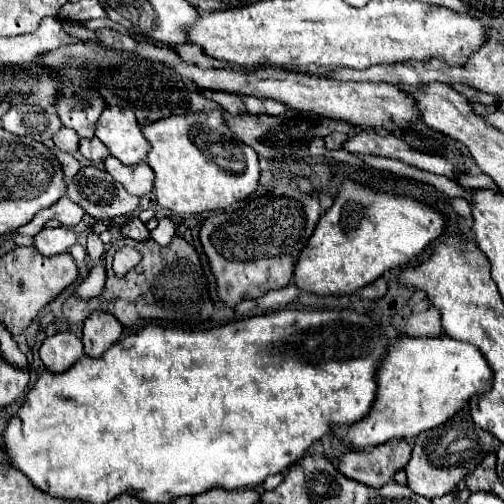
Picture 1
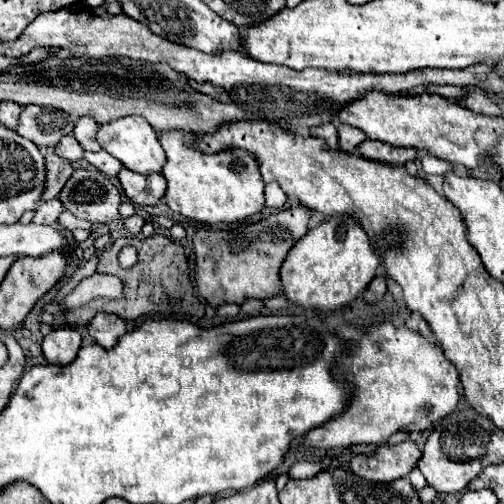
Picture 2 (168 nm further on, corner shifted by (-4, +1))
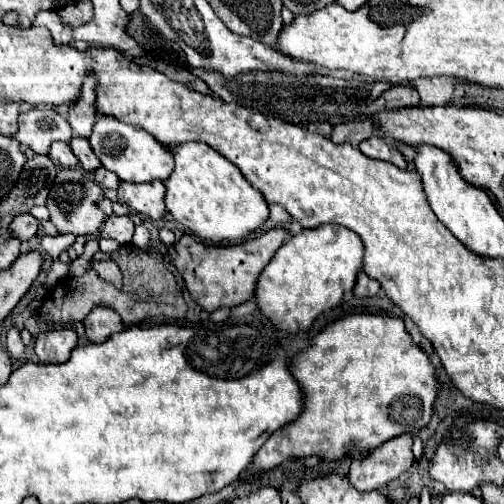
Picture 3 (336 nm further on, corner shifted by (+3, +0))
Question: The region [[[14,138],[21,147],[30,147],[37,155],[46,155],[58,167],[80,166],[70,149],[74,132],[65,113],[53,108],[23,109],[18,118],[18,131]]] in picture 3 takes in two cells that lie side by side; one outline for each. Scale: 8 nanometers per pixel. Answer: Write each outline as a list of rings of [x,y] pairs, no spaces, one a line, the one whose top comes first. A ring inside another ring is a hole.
[[[53,108],[23,109],[14,138],[21,147],[30,147],[37,155],[48,156],[53,142],[70,144],[74,132],[65,113]]]
[[[53,142],[48,156],[58,167],[75,168],[77,165],[80,166],[77,157],[75,157],[72,149],[70,149],[70,144],[65,142]]]

